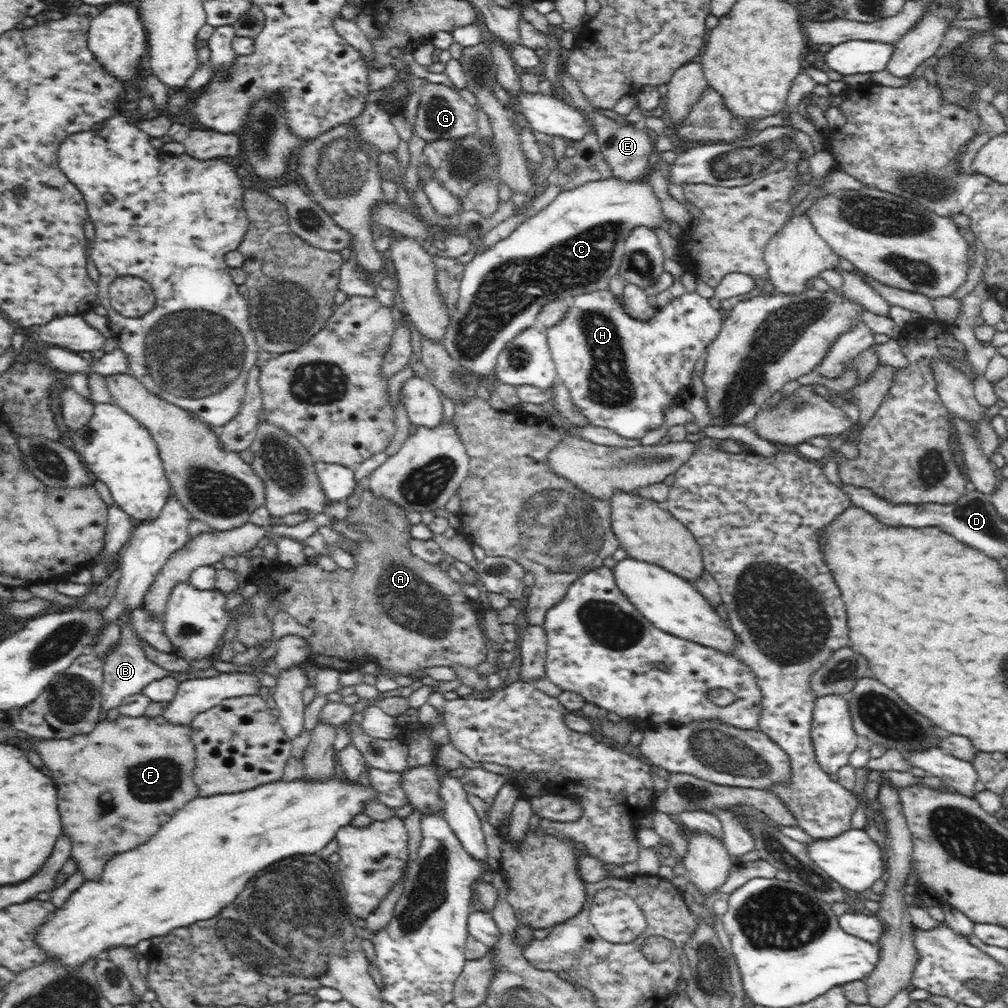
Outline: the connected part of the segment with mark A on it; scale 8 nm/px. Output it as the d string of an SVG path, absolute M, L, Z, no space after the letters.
M364 485L359 505L355 509L349 509L344 518L351 523L347 525L350 530L368 536L363 541L347 538L351 545L346 552L352 555L355 568L348 571L339 568L332 573L320 569L318 565L305 563L292 567L278 563L253 571L250 584L256 584L258 592L242 602L251 608L251 614L239 619L236 640L247 648L258 647L263 642L272 643L270 638L274 634L273 624L266 618L268 612L265 609L272 601L280 600L279 611L287 612L300 625L312 629L312 636L306 639L310 650L309 659L320 669L356 671L363 662L377 662L381 667L398 674L404 670L418 673L450 667L461 684L475 690L476 697L489 694L486 677L480 676L476 671L480 664L488 660L489 652L485 628L478 619L483 610L476 601L465 596L458 580L452 580L438 565L426 562L410 551L408 539L411 538L409 528L412 524L404 515L407 513L408 510L395 502L388 503L385 498L373 496L371 490Z

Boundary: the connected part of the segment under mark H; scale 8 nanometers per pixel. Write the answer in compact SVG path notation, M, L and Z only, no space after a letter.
M606 288L570 298L566 316L556 326L544 331L558 380L568 388L572 403L579 411L594 426L610 429L622 438L640 439L648 430L662 426L668 408L682 405L680 392L691 388L694 364L722 330L723 319L720 310L714 309L710 300L696 291L686 291L658 308L652 318L638 320L624 310L621 297Z

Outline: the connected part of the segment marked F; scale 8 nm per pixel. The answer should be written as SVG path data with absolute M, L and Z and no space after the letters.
M120 715L116 720L106 720L106 722L100 722L96 728L89 734L80 734L68 739L39 739L39 741L16 741L15 743L6 743L6 745L12 745L24 752L28 748L36 750L43 764L50 770L50 776L53 783L57 788L57 809L61 816L62 830L65 836L70 839L71 857L76 861L78 871L82 873L85 880L99 880L104 873L105 865L113 858L115 854L123 853L129 850L134 850L137 846L146 844L153 834L158 832L162 823L166 822L178 809L181 809L187 802L190 802L193 798L198 797L198 787L194 783L192 778L192 772L194 772L194 743L190 741L193 730L190 725L188 726L175 726L168 720L165 720L163 716L156 718L148 718L148 716L138 716L136 718L130 718L128 716Z

